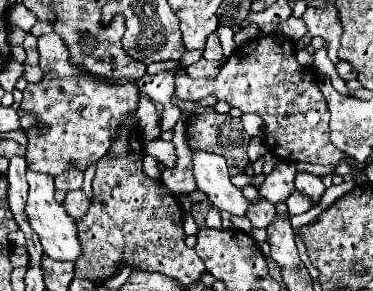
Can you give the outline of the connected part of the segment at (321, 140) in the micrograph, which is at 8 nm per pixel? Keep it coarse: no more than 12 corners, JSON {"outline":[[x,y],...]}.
{"outline":[[282,34],[254,38],[218,78],[176,72],[176,96],[216,94],[264,120],[284,162],[336,164],[314,68]]}

